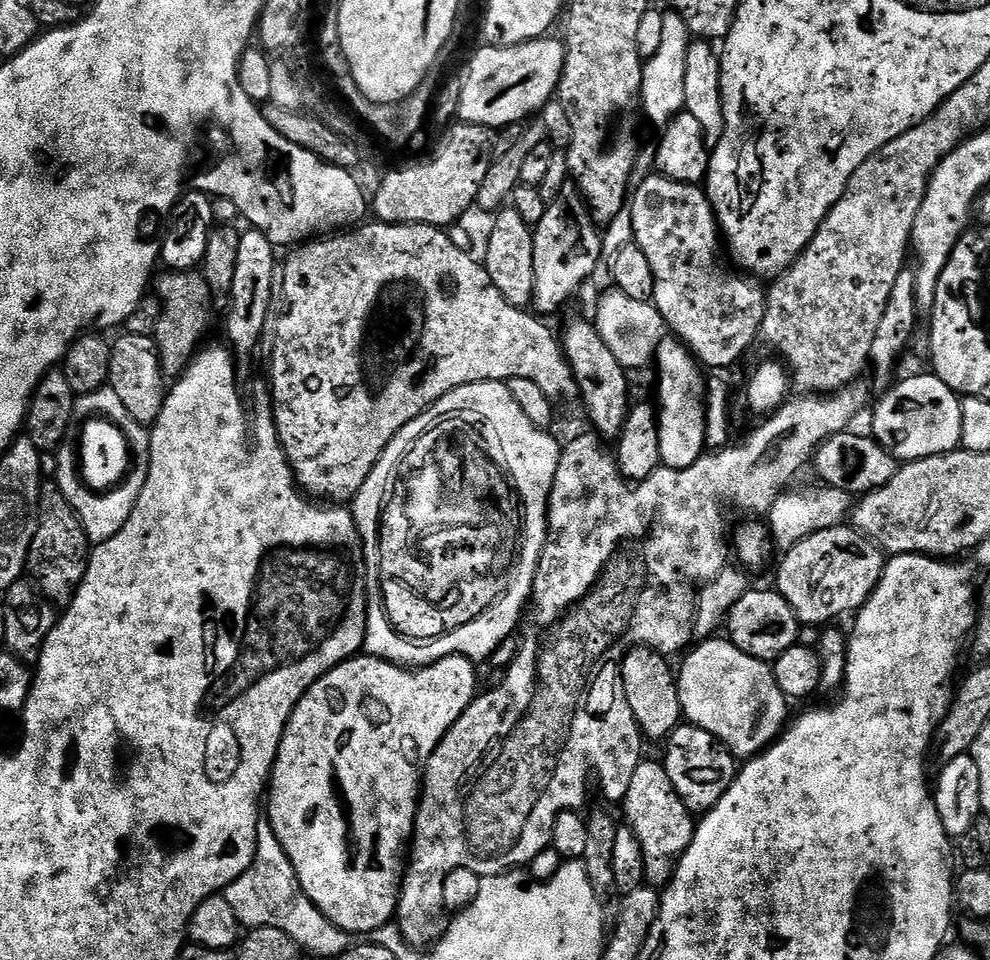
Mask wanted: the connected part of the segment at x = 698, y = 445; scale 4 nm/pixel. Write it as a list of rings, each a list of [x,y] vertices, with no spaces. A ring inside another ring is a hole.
[[[675,338],[666,339],[658,346],[654,357],[654,368],[655,366],[660,371],[660,385],[656,388],[657,394],[660,395],[656,451],[660,454],[663,467],[689,468],[706,452],[706,376],[696,357]]]

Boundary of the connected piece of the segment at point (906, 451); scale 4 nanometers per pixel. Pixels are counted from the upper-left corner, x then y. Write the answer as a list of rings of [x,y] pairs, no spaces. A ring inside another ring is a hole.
[[[934,374],[927,375],[908,376],[901,384],[893,383],[877,402],[876,409],[875,404],[871,409],[871,435],[900,462],[930,458],[960,448],[961,397]]]

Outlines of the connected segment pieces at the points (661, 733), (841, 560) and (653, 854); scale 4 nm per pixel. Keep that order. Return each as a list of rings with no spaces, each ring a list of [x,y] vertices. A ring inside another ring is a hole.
[[[637,646],[631,648],[620,663],[620,677],[624,697],[636,719],[641,733],[652,740],[667,741],[675,728],[682,723],[680,690],[674,668],[668,665],[667,655],[655,652],[653,648]]]
[[[852,526],[818,530],[783,556],[775,587],[804,626],[824,626],[835,621],[835,616],[863,608],[878,586],[886,563],[885,553]]]
[[[641,759],[638,770],[634,770],[634,778],[630,778],[630,790],[626,790],[622,807],[632,819],[632,833],[642,846],[645,881],[652,886],[667,886],[694,838],[697,821],[680,799],[678,790],[674,790],[674,782],[670,782],[670,774],[666,774],[663,763]]]

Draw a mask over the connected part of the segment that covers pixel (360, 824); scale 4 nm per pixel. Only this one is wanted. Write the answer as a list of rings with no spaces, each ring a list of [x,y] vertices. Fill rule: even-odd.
[[[357,654],[351,660],[343,660],[322,679],[314,682],[314,686],[308,688],[308,693],[297,702],[296,708],[292,711],[288,725],[284,727],[284,736],[280,740],[276,762],[272,766],[270,792],[273,792],[276,797],[269,804],[267,801],[266,808],[267,811],[268,808],[272,811],[272,828],[276,831],[277,838],[284,840],[283,847],[287,849],[302,890],[308,895],[310,902],[314,902],[317,910],[326,914],[326,918],[330,918],[330,922],[342,931],[353,934],[376,932],[396,916],[401,880],[405,876],[406,849],[416,830],[416,809],[420,803],[424,765],[428,763],[428,759],[440,745],[440,739],[452,729],[454,722],[458,722],[458,718],[462,718],[464,711],[476,699],[478,695],[476,668],[477,665],[464,656],[447,656],[438,662],[427,664],[424,668],[410,669],[400,668],[397,664],[391,664],[367,654]],[[288,796],[292,796],[293,802],[300,807],[296,812],[297,820],[293,824],[291,814],[284,809],[288,804]]]

